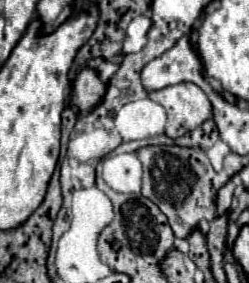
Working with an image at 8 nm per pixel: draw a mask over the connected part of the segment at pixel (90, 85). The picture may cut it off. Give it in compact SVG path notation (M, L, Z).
M84 68L78 72L72 88L72 106L78 108L78 112L88 112L104 98L106 86L100 82L98 74L92 68Z

